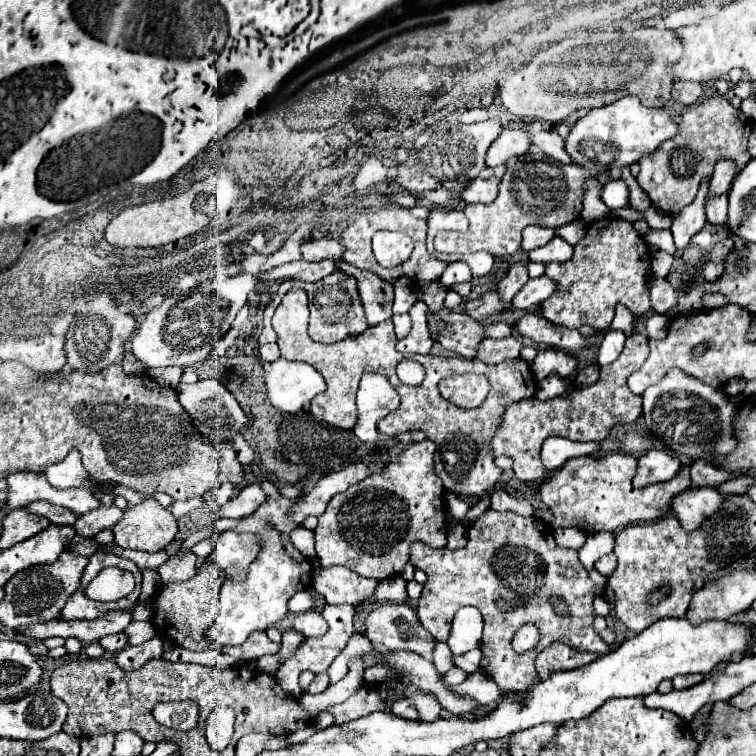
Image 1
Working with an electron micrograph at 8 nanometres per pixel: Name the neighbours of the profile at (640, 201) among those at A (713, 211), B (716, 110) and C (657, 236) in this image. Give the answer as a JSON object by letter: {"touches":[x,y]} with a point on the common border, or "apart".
{"A":"apart","B":{"touches":[643,190]},"C":"apart"}

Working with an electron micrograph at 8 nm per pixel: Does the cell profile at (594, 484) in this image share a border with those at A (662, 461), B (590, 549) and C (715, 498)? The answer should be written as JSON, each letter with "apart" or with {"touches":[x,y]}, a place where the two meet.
{"A":{"touches":[651,483]},"B":{"touches":[602,531]},"C":{"touches":[674,498]}}

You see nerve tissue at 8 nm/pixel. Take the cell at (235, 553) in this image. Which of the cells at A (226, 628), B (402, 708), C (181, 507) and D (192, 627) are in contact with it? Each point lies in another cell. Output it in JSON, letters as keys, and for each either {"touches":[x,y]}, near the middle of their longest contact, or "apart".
{"A":{"touches":[252,560]},"B":"apart","C":"apart","D":{"touches":[217,566]}}

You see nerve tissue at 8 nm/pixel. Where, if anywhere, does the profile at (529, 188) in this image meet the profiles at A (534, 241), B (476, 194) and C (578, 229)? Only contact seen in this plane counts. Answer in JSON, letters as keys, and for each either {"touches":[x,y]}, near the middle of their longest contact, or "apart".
{"A":{"touches":[536,225]},"B":{"touches":[488,202]},"C":{"touches":[568,223]}}

